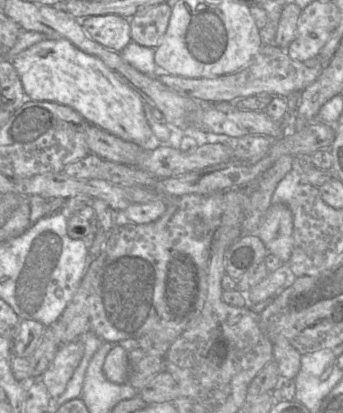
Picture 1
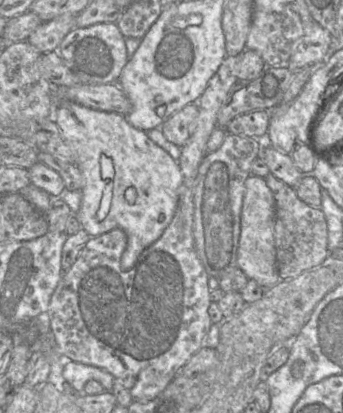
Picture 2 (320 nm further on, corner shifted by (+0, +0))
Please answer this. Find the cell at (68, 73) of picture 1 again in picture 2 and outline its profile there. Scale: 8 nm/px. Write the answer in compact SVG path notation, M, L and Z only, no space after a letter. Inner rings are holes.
M55 100L55 112L54 112L53 119L57 124L57 126L59 127L65 142L70 146L70 148L74 153L75 163L73 164L75 164L80 169L84 177L84 185L80 191L82 196L82 201L81 201L80 209L75 213L76 218L81 224L82 229L85 230L90 237L102 235L115 228L119 228L123 230L127 236L127 244L125 250L123 251L123 254L121 255L121 267L123 269L131 268L136 263L141 253L148 246L150 246L152 243L154 243L157 239L160 238L160 236L163 234L164 230L169 225L169 223L171 222L175 214L178 201L179 201L180 188L182 185L182 173L178 162L175 159L173 159L164 149L162 149L160 146L154 143L148 137L145 131L132 126L128 122L125 115L116 112L94 110L82 106L80 104L77 104L75 102ZM105 190L107 192L111 192L110 208L107 215L102 220L98 220L97 212L100 208L103 193Z

